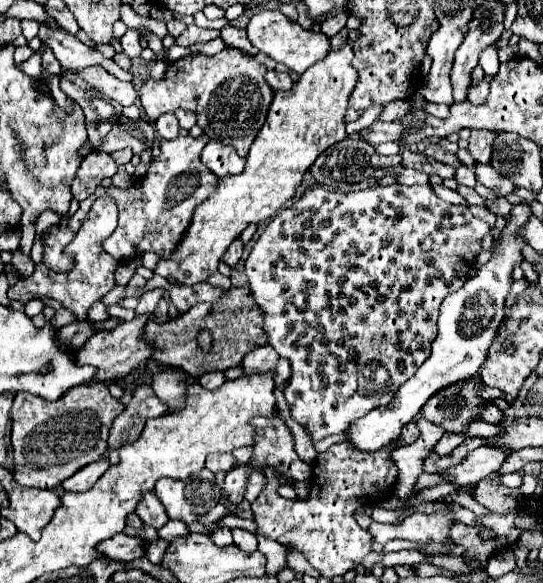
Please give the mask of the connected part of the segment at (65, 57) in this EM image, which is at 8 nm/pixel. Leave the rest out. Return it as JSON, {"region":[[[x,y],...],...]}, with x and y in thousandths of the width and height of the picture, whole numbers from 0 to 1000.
{"region":[[[76,41],[72,48],[72,65],[87,69],[87,75],[94,75],[94,86],[101,89],[101,96],[109,99],[109,106],[116,110],[116,117],[160,117],[160,113],[186,113],[190,120],[197,120],[204,130],[212,130],[215,137],[227,141],[241,141],[245,130],[238,120],[219,117],[208,103],[193,99],[186,89],[157,79],[145,65],[138,62],[123,62],[123,55],[116,51],[98,51]]]}

